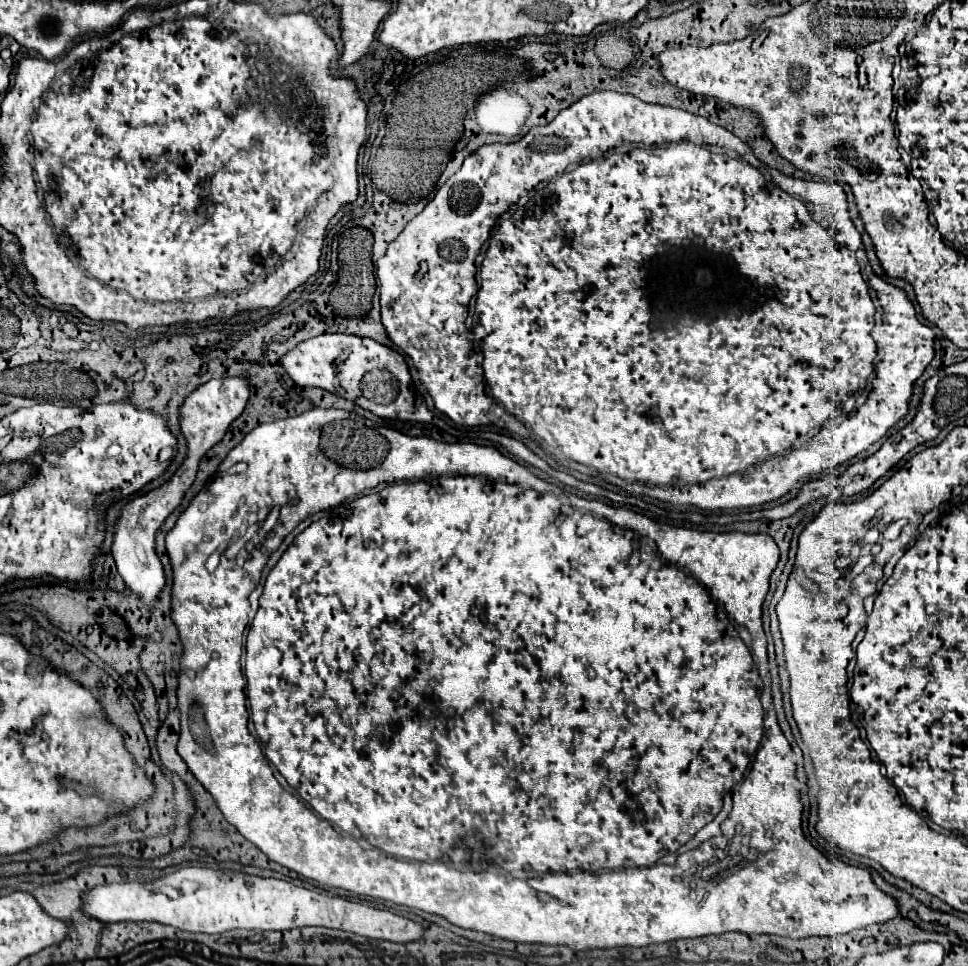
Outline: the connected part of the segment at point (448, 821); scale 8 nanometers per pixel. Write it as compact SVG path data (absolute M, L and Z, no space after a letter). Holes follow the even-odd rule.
M312 408L300 416L274 420L270 424L260 424L252 432L246 434L246 438L224 458L224 462L220 464L220 470L206 482L206 486L198 492L198 496L190 502L190 506L180 514L176 526L166 534L166 550L172 562L172 570L174 570L172 614L170 616L178 628L178 634L184 646L184 654L180 660L180 678L178 678L180 680L178 708L182 712L180 716L182 732L180 732L180 742L178 742L178 754L182 756L190 772L196 776L196 780L212 794L224 818L232 826L236 826L236 830L246 840L256 844L272 862L278 862L280 866L286 866L302 874L304 878L316 880L324 886L344 888L356 894L382 898L382 900L388 900L400 906L418 908L422 912L440 914L456 926L486 932L486 934L506 938L512 942L528 942L528 944L540 942L540 944L552 944L552 946L566 944L574 950L588 950L588 948L616 948L616 946L648 946L648 944L660 944L660 942L670 942L678 938L724 934L732 930L746 932L746 934L776 934L776 936L788 936L788 938L808 938L808 936L840 936L856 928L894 920L900 908L898 900L882 892L874 884L868 870L850 866L842 860L830 862L820 850L816 850L806 840L802 832L802 824L800 824L802 802L796 790L796 776L794 776L796 762L794 762L794 752L778 726L776 712L772 706L772 694L770 694L770 684L768 684L770 674L768 674L768 656L766 656L766 634L762 630L762 604L768 594L770 574L774 572L778 564L776 542L768 534L742 534L742 532L714 534L714 532L696 532L688 528L676 528L668 524L656 524L654 520L640 516L632 510L608 506L598 500L587 500L575 495L571 495L571 506L566 506L566 504L560 504L556 496L538 494L538 492L546 492L546 485L549 483L536 478L524 466L500 454L494 446L478 446L470 442L446 444L446 442L436 442L426 436L414 438L398 430L380 426L364 416L358 416L346 410ZM326 424L346 424L346 428L340 428L340 442L336 440L334 446L330 444L330 448L322 452L320 436ZM386 482L400 482L400 484L388 484L386 488L378 492L360 496L364 490L372 490ZM264 506L280 506L278 526L280 526L280 536L283 542L278 550L270 555L269 561L268 552L262 550L260 564L268 563L262 571L261 580L260 576L240 576L240 566L236 564L236 560L228 560L224 554L222 554L222 560L216 572L208 574L204 566L209 556L224 546L231 547L245 533L249 525L258 522L257 512ZM636 532L640 536L652 538L658 544L659 553L672 564L668 564L664 558L658 558L658 554L644 540L640 540ZM714 602L722 604L736 624L748 628L748 637L742 637L746 644L740 640L740 636L732 628L730 618ZM250 606L253 611L258 610L254 620L248 620ZM250 621L252 624L250 624L248 638L246 638L246 668L244 668L246 678L244 678L240 656L244 648L244 632ZM244 686L248 688L252 722L256 726L256 734L260 742L264 744L264 752L258 740L248 730ZM194 702L198 702L200 708L204 710L204 718L206 718L212 744L214 744L212 752L202 748L192 738L188 716L190 716L190 706ZM752 754L756 754L756 760L752 762L752 768L748 776L744 778L744 782L740 784L740 788L736 788L732 794L734 806L732 806L730 816L722 824L722 836L706 840L704 844L698 846L698 850L680 854L674 866L656 864L662 856L666 856L668 852L676 852L682 844L692 840L694 834L702 826L714 820L714 816L722 808L724 796L732 790L736 782L742 780ZM266 758L278 768L278 772L302 796L302 800L306 800L306 806L298 796L286 792L278 784L278 780L274 778L272 766ZM738 826L742 828L740 832L750 838L750 850L734 850L732 844L734 844Z

